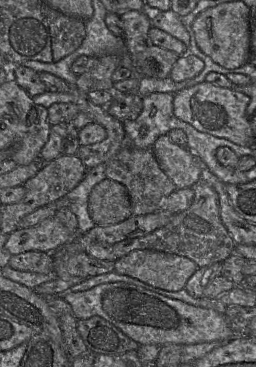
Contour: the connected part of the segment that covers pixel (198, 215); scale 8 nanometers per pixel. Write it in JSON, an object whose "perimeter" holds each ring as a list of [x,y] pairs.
{"perimeter":[[[199,180],[191,188],[194,191],[194,199],[188,209],[174,214],[167,225],[152,233],[114,244],[114,261],[135,250],[176,254],[191,259],[198,267],[222,263],[231,256],[236,244],[220,218],[217,192],[210,184],[202,180]]]}

